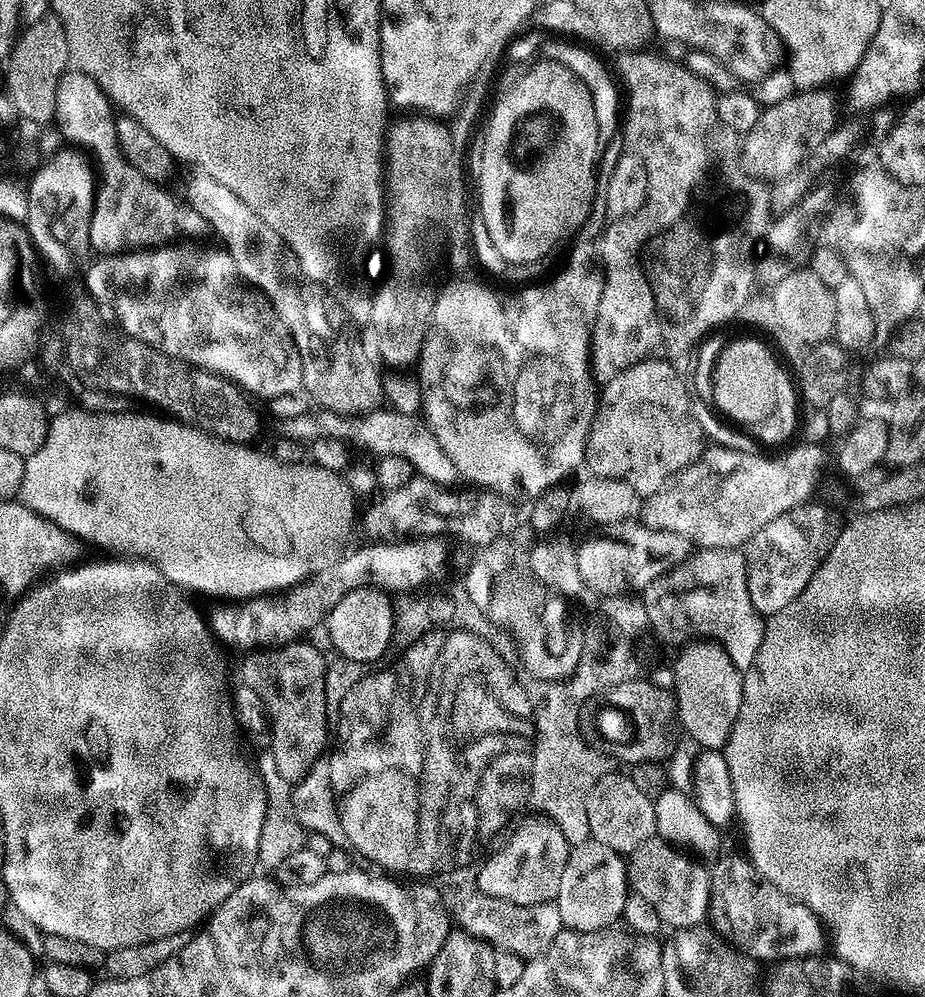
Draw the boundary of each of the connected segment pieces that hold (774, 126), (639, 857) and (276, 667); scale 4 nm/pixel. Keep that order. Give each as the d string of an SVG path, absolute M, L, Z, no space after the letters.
M824 88L797 90L790 98L782 98L782 102L767 105L761 111L758 122L746 134L748 140L748 160L757 168L761 177L779 178L790 174L826 134L836 127L836 100Z
M651 836L638 850L634 850L627 857L628 882L633 893L643 896L654 906L661 925L665 929L698 928L709 919L712 906L712 874L707 867L703 868L699 859L687 856L687 851L681 850L677 845L669 844L660 836Z
M293 642L279 646L268 646L263 650L252 650L240 664L240 676L243 687L255 690L262 698L264 709L270 721L270 741L272 752L270 758L278 766L278 774L289 782L302 779L314 766L328 745L328 723L326 722L326 674L329 661L307 642Z

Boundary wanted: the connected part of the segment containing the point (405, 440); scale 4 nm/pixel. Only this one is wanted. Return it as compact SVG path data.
M387 406L359 414L345 414L331 408L309 410L300 414L298 418L279 421L278 428L284 440L311 442L318 438L338 438L353 449L365 448L366 451L373 452L373 457L376 458L381 456L406 458L415 475L425 476L430 482L441 486L455 485L452 483L457 483L458 480L454 462L450 462L446 450L438 446L438 438L434 438L427 423L421 422L415 416L398 414Z

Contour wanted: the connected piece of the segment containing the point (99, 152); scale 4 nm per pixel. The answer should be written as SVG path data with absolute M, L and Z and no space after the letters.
M69 70L62 74L58 82L55 127L60 127L61 134L72 143L69 145L79 146L85 153L92 152L96 159L94 168L98 173L98 183L89 222L91 251L96 254L115 254L152 248L177 238L200 238L196 236L207 233L208 222L198 211L188 203L176 201L170 193L159 188L160 184L155 179L143 176L127 161L119 148L116 121L112 118L107 120L107 110L92 108L88 112L88 104L100 104L105 100L102 86L98 86L98 82L94 82L94 78L85 72Z

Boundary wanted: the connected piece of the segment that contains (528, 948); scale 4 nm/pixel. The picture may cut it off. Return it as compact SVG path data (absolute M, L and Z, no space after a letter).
M477 891L468 896L454 908L454 920L459 931L468 932L475 940L488 944L496 952L508 952L512 956L520 956L527 962L535 956L541 956L558 938L564 928L562 917L555 902L535 904L534 906L518 906L514 902L506 902L502 898L490 898Z

